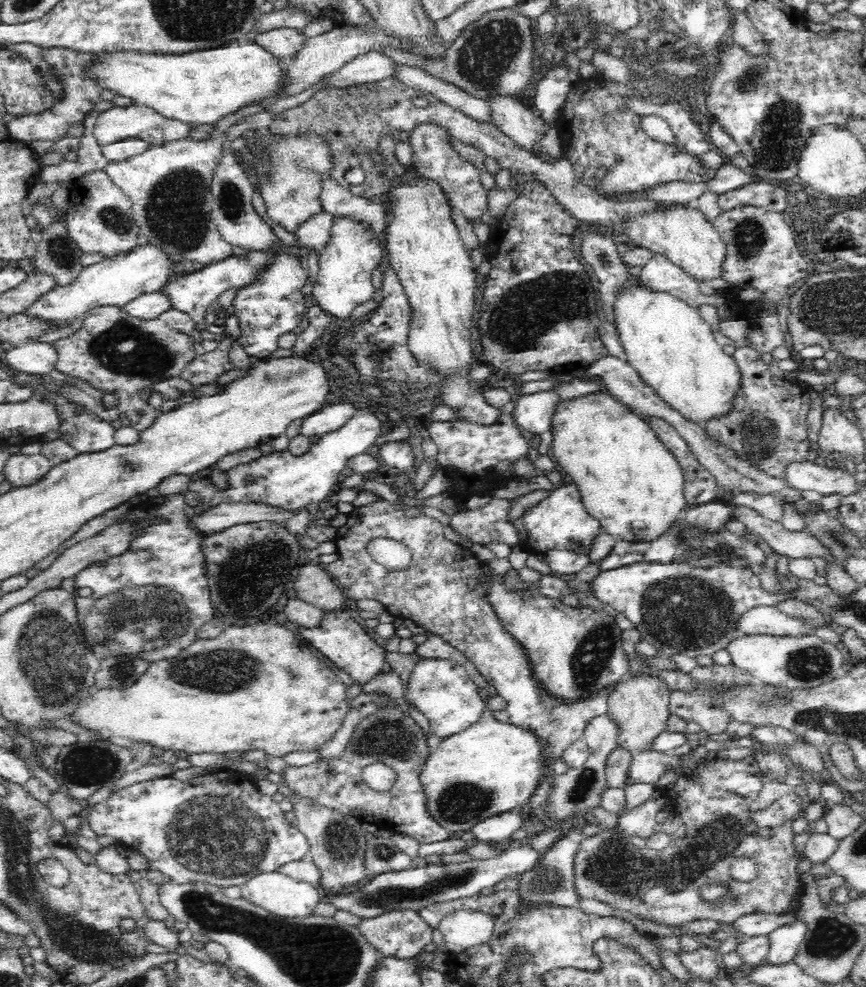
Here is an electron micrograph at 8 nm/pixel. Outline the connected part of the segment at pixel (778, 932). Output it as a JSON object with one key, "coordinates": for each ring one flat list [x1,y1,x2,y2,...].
{"coordinates":[[796,919,792,924,776,928,773,932,766,934,768,954,766,954,764,964,777,966,795,961,801,943,805,939,806,930,804,922]]}

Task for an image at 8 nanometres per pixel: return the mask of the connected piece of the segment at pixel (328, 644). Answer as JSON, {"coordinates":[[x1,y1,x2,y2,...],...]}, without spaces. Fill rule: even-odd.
{"coordinates":[[347,607,341,610,328,612,328,616,324,618,322,626,318,630,301,630,300,637,305,638,314,646,324,658,328,658,332,662,332,668,342,670,344,674,348,674,352,678,352,682,358,686,366,686,368,682,372,682,378,674,382,674,388,669,388,652,385,647,378,645,374,638,371,638,356,621,347,613]]}

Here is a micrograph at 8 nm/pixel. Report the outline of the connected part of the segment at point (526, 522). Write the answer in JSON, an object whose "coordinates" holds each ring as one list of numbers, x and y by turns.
{"coordinates":[[574,481,554,486,542,500,528,506,511,523,515,530,515,538,517,538,516,545,530,556,536,553,543,554,552,549,589,553,592,539,602,532,598,521,586,513,586,508,580,501,580,491]]}

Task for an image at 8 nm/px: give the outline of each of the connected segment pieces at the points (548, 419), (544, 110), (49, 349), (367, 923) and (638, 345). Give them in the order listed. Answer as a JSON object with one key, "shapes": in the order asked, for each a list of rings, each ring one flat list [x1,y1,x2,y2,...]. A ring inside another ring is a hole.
{"shapes":[[[552,390,534,394,521,393,516,398,512,412,515,424,534,435,551,430,553,418,562,400,560,394]],[[562,65,546,69,545,75,536,88,534,106,540,112,539,119,549,129,557,126,562,107,574,84,579,81,579,74]],[[28,341,3,351,6,361,12,368,32,374,46,376,57,363,58,349,53,342]],[[405,911,386,914,381,918,364,920,356,927,366,939,366,943,385,958,397,960,410,960,424,951,426,945,431,942,433,929,422,916,416,912]],[[636,282,616,302,618,340,627,354,627,364,637,372,639,380,653,390,658,400,690,425,706,427,713,420,728,418,736,412,736,400,742,392,742,369,733,354,727,354,716,342,710,325,698,315,696,308,670,293,650,291]]]}

